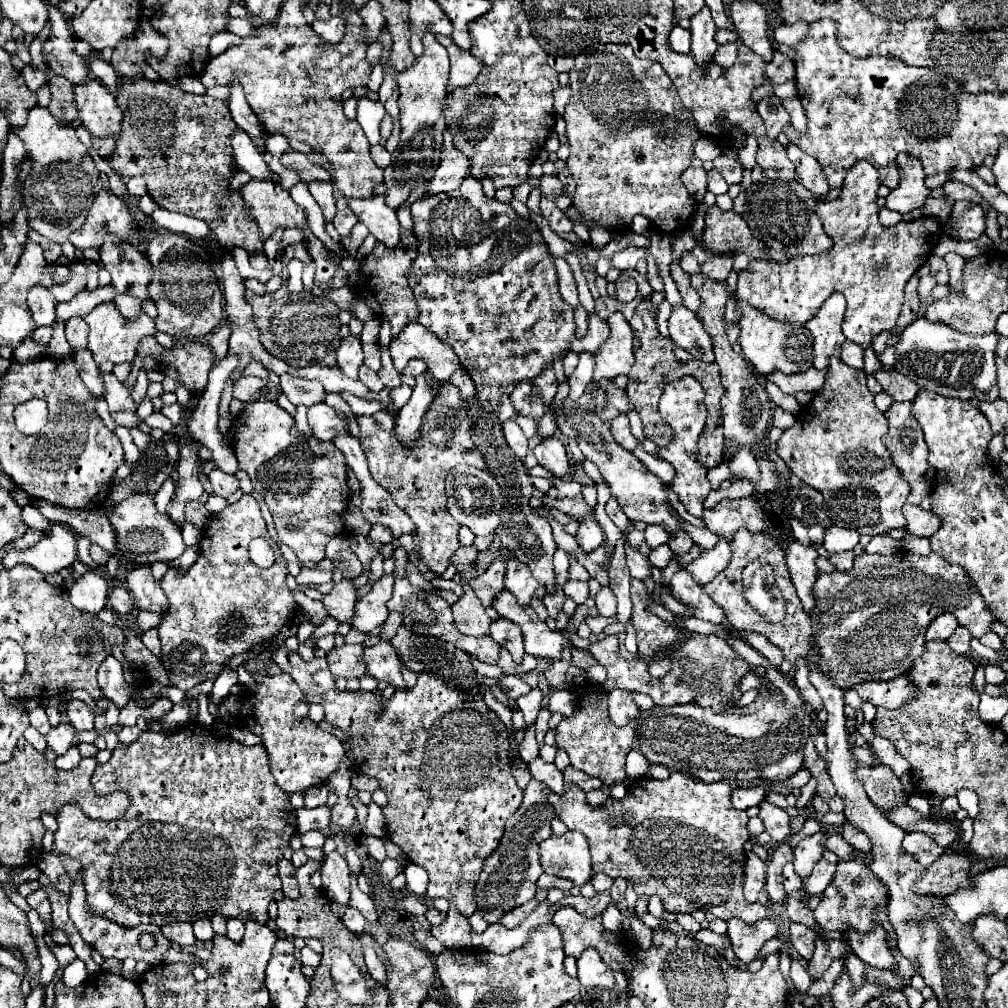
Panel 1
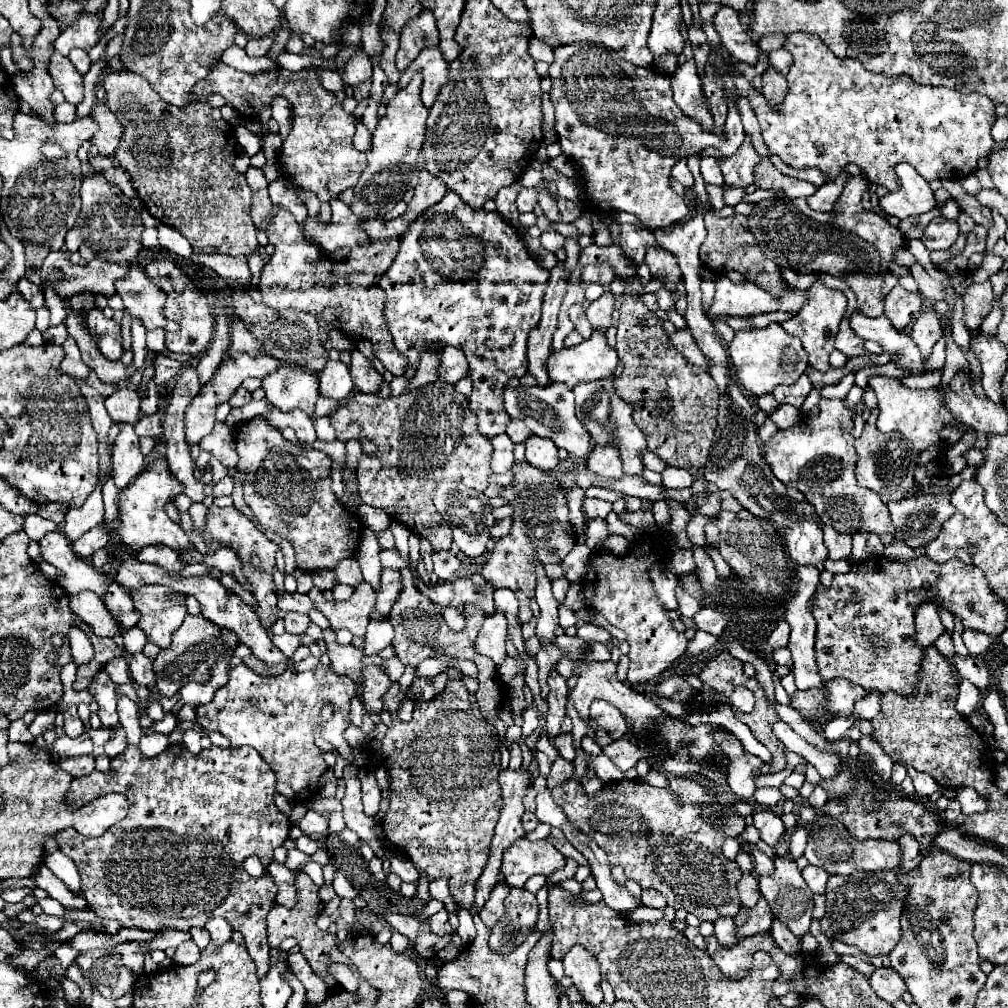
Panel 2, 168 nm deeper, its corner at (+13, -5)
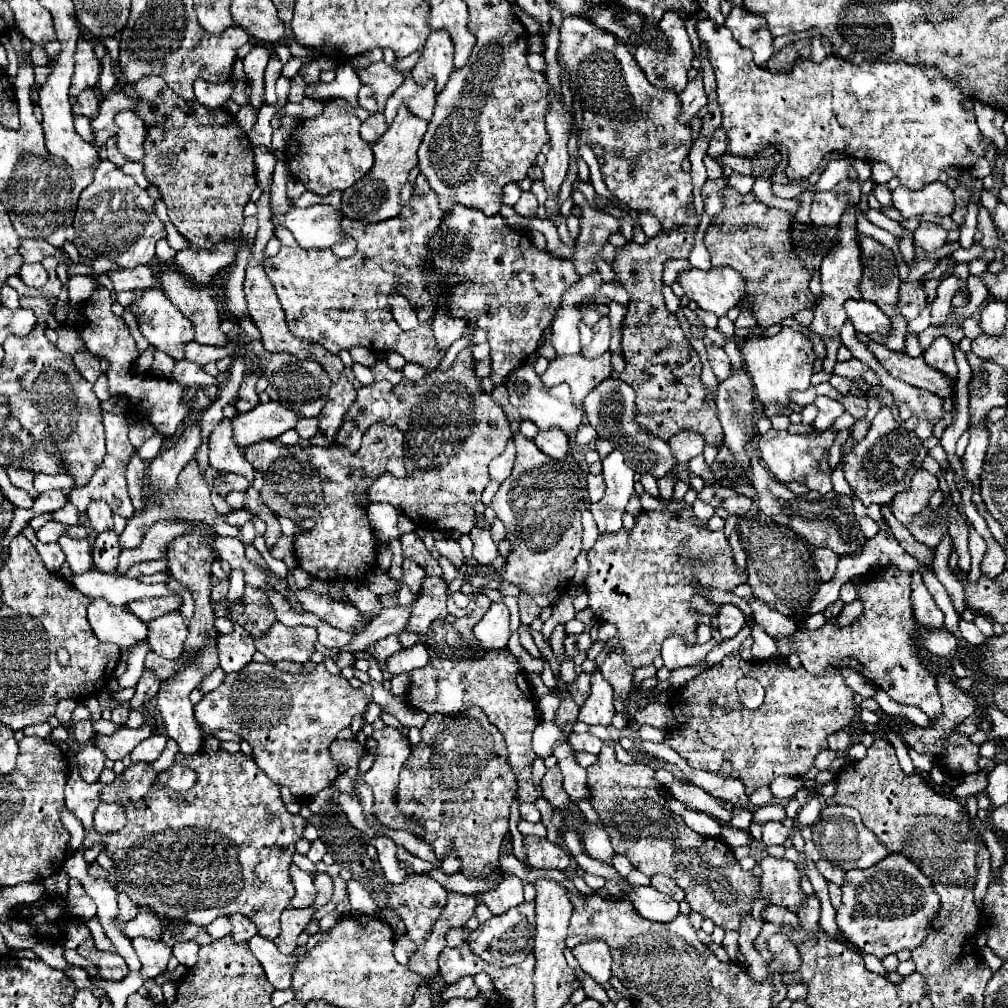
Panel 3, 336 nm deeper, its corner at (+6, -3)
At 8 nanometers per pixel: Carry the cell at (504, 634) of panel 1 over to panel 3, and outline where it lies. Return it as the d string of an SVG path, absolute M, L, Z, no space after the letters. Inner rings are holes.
M493 602L481 622L473 628L475 638L485 650L501 650L507 646L511 636L509 610L503 602Z

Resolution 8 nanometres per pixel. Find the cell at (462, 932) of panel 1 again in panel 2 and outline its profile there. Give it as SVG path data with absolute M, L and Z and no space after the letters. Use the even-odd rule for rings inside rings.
M384 914L384 918L392 924L392 928L396 928L400 934L408 936L410 942L416 940L418 930L420 930L420 922L410 918L410 916L402 916L402 914Z

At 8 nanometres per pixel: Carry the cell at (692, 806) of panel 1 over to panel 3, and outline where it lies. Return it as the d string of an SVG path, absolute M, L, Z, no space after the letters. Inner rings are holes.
M603 746L599 760L587 768L588 785L590 786L592 798L591 805L597 808L603 828L609 834L613 842L613 850L617 854L625 854L629 862L641 870L645 876L653 874L665 874L673 878L687 894L687 902L691 908L703 918L713 920L717 926L723 930L739 930L741 918L745 914L751 914L751 902L757 896L759 888L759 878L755 878L751 872L741 870L739 862L733 856L733 850L727 846L723 838L707 838L697 832L693 832L689 826L681 828L683 818L675 816L669 810L669 804L665 798L659 794L659 784L653 780L653 770L651 766L645 764L621 764L615 756L615 750L611 746Z

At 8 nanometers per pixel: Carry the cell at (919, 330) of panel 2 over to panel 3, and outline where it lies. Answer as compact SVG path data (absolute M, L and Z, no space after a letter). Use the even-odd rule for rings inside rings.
M943 336L933 340L933 344L923 352L923 358L931 368L943 372L951 382L957 380L957 364L953 360L953 344L945 342Z

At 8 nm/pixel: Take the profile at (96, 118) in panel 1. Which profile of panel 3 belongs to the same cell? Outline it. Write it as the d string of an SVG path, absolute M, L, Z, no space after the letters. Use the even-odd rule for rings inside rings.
M119 112L117 114L117 124L119 124L119 132L117 132L117 148L123 152L123 156L127 160L135 160L141 162L145 152L143 152L143 144L147 140L147 126L141 120L141 116L137 112Z

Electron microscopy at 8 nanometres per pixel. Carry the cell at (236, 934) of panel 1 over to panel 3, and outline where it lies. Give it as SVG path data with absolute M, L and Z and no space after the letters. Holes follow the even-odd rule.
M259 934L253 936L247 944L249 944L253 956L261 962L266 978L273 984L273 988L277 988L277 990L289 988L297 958L289 960L289 956L279 952L279 948L275 946L273 940L267 940Z

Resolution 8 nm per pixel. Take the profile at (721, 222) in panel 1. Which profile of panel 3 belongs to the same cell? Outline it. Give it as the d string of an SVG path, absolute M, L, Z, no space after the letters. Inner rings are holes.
M725 186L725 208L711 220L711 226L705 230L705 246L711 254L713 266L731 266L745 280L745 300L737 304L743 308L743 302L749 302L753 318L757 326L769 328L797 312L811 308L815 296L809 290L811 272L799 264L793 244L791 244L791 228L795 216L785 210L769 208L761 202L756 202L753 192L741 195L733 186ZM756 203L757 216L751 212L751 206Z

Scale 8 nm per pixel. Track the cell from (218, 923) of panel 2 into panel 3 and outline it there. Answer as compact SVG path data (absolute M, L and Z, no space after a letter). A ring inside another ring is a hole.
M233 914L231 924L233 924L233 934L231 936L237 942L247 942L251 936L257 934L257 926L249 918L245 918L241 914Z

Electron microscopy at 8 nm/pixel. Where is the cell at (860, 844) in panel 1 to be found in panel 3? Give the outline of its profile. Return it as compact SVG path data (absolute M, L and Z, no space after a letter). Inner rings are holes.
M875 738L873 746L867 750L863 760L841 768L835 778L833 802L857 808L861 812L863 824L875 832L875 836L881 840L881 844L885 844L889 852L899 854L903 852L903 848L907 848L907 858L913 860L913 864L917 864L917 868L921 868L921 872L925 872L925 876L929 876L933 884L957 884L969 890L975 886L979 844L969 824L967 806L959 798L935 792L933 786L929 786L929 782L921 774L905 774L887 738Z

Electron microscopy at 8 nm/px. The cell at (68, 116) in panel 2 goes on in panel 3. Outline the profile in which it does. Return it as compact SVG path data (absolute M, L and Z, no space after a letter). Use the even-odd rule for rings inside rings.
M79 116L79 118L75 120L75 130L77 130L77 134L79 134L83 140L87 140L89 144L95 142L95 132L93 132L93 128L91 128L91 122L85 120L85 116Z

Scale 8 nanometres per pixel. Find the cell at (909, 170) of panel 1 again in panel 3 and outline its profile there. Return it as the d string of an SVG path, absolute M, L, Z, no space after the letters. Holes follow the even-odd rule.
M933 182L923 190L909 190L899 186L893 190L893 206L901 212L903 218L921 214L951 216L955 210L955 196L953 190L943 182Z

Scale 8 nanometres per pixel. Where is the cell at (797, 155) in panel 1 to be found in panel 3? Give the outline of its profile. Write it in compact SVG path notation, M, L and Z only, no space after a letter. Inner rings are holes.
M845 180L845 184L837 184L837 188L831 188L827 192L813 192L811 202L811 220L817 226L837 226L841 222L841 216L853 200L853 204L859 202L861 186L857 180Z

